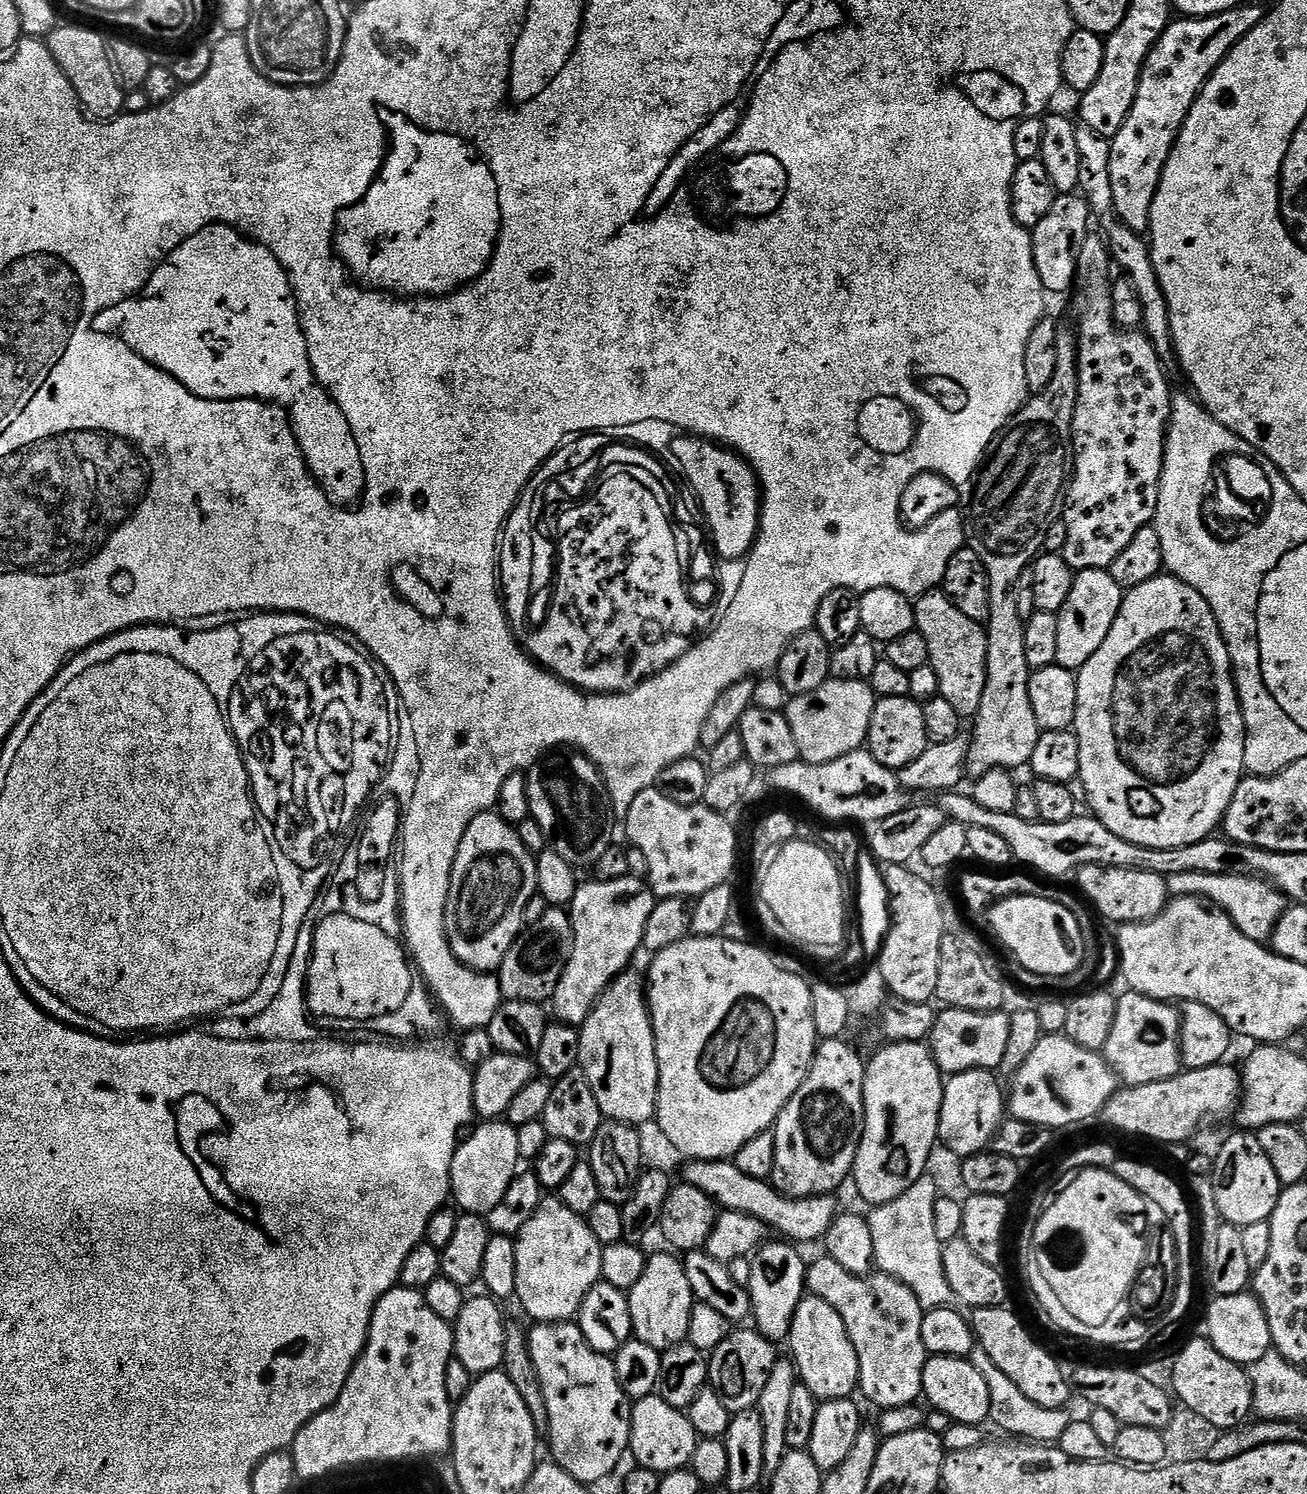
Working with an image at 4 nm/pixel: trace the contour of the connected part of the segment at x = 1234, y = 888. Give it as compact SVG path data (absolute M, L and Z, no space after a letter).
M1174 874L1168 877L1168 890L1173 897L1203 896L1220 907L1251 940L1271 941L1284 916L1286 898L1266 880L1255 876L1219 876L1218 874Z

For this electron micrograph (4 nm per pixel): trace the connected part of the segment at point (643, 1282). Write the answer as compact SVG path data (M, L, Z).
M663 1251L657 1256L648 1256L642 1278L638 1278L637 1284L626 1293L633 1337L646 1342L646 1346L654 1346L654 1350L662 1354L687 1341L694 1303L690 1281L684 1273L683 1259L671 1251Z

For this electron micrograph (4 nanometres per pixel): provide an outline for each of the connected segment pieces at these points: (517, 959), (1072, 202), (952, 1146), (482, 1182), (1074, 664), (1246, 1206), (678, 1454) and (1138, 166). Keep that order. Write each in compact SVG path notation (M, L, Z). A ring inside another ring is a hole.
M548 906L543 910L545 912L520 933L514 946L510 946L502 966L498 969L500 995L504 1000L551 1001L562 978L576 937L572 929L572 918L564 908Z
M1079 194L1057 195L1054 206L1050 206L1050 214L1038 222L1036 228L1031 229L1032 249L1034 250L1034 270L1038 270L1038 278L1042 278L1042 286L1045 293L1064 292L1073 287L1076 280L1076 266L1078 264L1078 254L1082 250L1085 241L1088 240L1090 229L1088 223L1093 223L1092 211L1088 209L1088 202Z
M979 1068L947 1077L940 1111L938 1140L957 1158L985 1151L1006 1119L1006 1092L1005 1089L1000 1089L999 1082L992 1076L995 1075L991 1071Z
M484 1122L479 1126L481 1128L473 1127L457 1143L448 1179L451 1199L454 1204L456 1200L455 1207L461 1213L472 1212L476 1216L487 1217L488 1212L502 1202L506 1190L510 1190L522 1161L518 1150L518 1134L513 1125L507 1122Z
M1103 568L1082 570L1076 573L1074 586L1070 590L1070 598L1066 598L1066 606L1058 614L1058 654L1056 663L1061 668L1079 670L1094 658L1098 646L1106 642L1106 634L1110 634L1110 626L1114 626L1114 618L1118 618L1118 610L1124 601L1125 589L1114 582L1111 571Z
M1244 1130L1237 1133L1237 1136L1230 1137L1221 1146L1220 1153L1215 1153L1211 1180L1220 1220L1242 1229L1254 1226L1254 1222L1272 1219L1282 1185L1278 1182L1278 1174L1274 1174L1274 1166L1270 1166L1270 1158L1266 1158L1256 1135Z
M653 1394L635 1401L630 1422L630 1456L635 1463L646 1470L658 1473L673 1472L689 1467L696 1449L698 1437L694 1426L688 1420L687 1411L670 1406L659 1394Z
M1241 2L1237 8L1219 12L1213 16L1193 16L1176 18L1169 23L1168 29L1158 38L1158 42L1150 50L1146 62L1142 65L1142 74L1138 78L1138 94L1134 94L1134 104L1130 106L1130 114L1126 114L1126 122L1122 122L1122 130L1118 130L1112 139L1110 150L1110 186L1114 189L1114 206L1126 226L1135 232L1144 234L1150 228L1150 210L1154 206L1156 191L1162 178L1162 170L1172 153L1172 147L1180 136L1182 126L1194 106L1204 83L1212 77L1214 70L1226 58L1226 54L1238 41L1258 22L1262 22L1266 8L1260 4Z

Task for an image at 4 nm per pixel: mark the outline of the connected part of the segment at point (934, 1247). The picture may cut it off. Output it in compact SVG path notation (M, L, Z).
M925 1174L894 1202L877 1205L868 1216L874 1239L875 1267L912 1289L926 1310L957 1303L942 1267L943 1244L934 1227L934 1206L940 1190L931 1176Z

